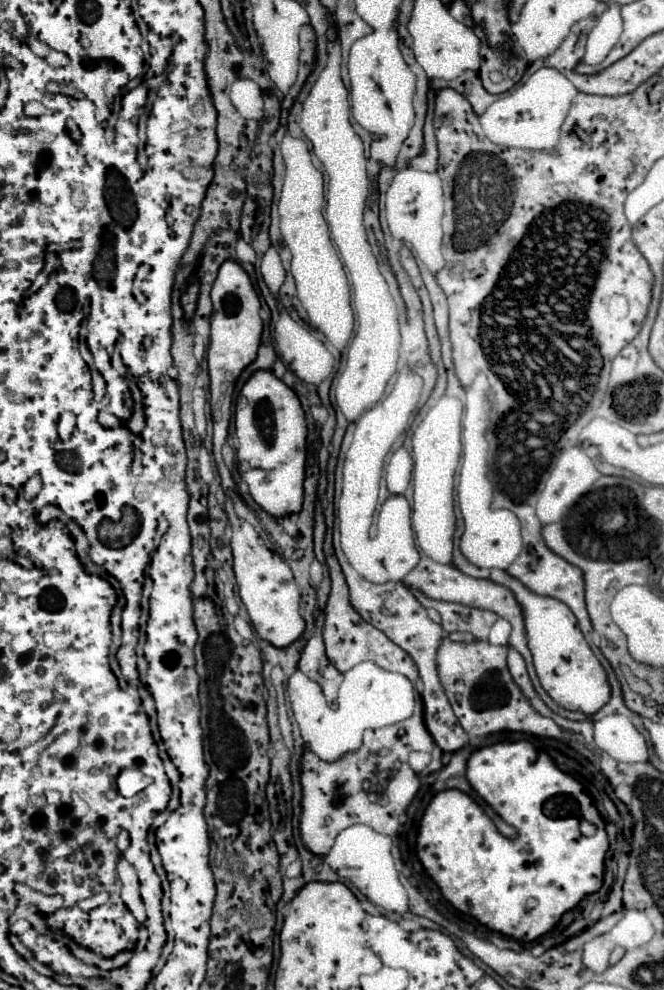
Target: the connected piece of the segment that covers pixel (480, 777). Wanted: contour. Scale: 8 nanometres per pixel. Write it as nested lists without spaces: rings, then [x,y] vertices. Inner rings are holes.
[[[528,741],[496,743],[492,747],[474,751],[468,759],[468,781],[504,821],[518,829],[518,837],[502,837],[496,825],[472,797],[456,789],[448,789],[438,793],[428,805],[420,823],[416,853],[426,873],[436,881],[442,895],[458,911],[472,915],[482,925],[501,935],[526,943],[534,941],[540,935],[552,931],[562,915],[576,907],[586,895],[596,893],[602,887],[604,855],[608,851],[604,819],[598,815],[598,809],[584,793],[582,785],[574,777],[560,771],[546,751],[536,749]],[[580,819],[598,825],[594,837],[584,837],[580,833]]]

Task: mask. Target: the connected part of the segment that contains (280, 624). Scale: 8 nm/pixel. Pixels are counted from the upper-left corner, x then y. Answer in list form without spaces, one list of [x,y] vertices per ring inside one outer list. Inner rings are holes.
[[[252,525],[236,527],[232,535],[234,575],[240,589],[240,599],[248,612],[256,633],[274,647],[288,647],[304,633],[304,619],[300,615],[300,591],[294,575],[276,551],[270,551]]]

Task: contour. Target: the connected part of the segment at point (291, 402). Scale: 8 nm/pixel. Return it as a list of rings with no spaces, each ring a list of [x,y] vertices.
[[[256,371],[240,391],[240,401],[236,403],[236,435],[240,439],[238,447],[238,471],[248,483],[252,499],[272,517],[282,519],[292,513],[300,513],[304,497],[304,467],[306,467],[306,417],[296,393],[286,387],[270,371]]]

